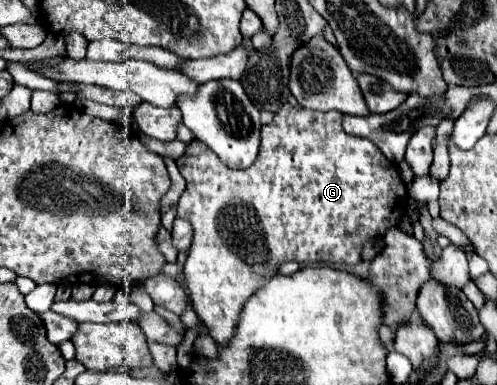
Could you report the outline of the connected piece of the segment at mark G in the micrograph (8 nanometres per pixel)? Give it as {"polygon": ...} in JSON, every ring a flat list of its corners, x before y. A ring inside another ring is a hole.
{"polygon":[[290,102,284,104,276,112,274,122,262,126,258,158,244,170,232,170,222,164,200,140,190,142,176,164,186,180,186,190,178,202,178,218,188,220,194,230,194,240,184,264,184,280,198,318,208,328,208,334,220,344,232,338,242,306,256,288,278,272,280,264,288,260,358,264,362,244,368,238,384,236,396,226,396,206,398,220,406,212,406,184,396,164,390,164,390,160,386,162,384,154,370,140,346,134,342,130,340,112,298,110]]}

